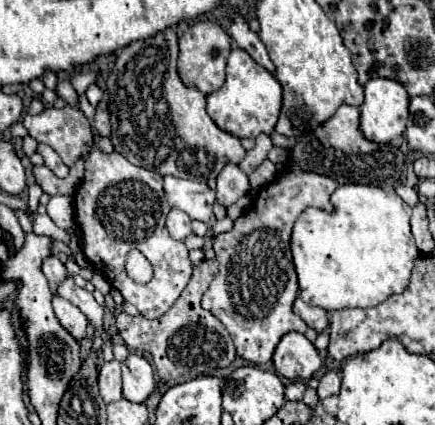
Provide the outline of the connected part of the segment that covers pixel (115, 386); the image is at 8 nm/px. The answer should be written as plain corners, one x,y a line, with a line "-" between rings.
105,361
99,369
99,389
105,403
121,399
121,365
119,361

